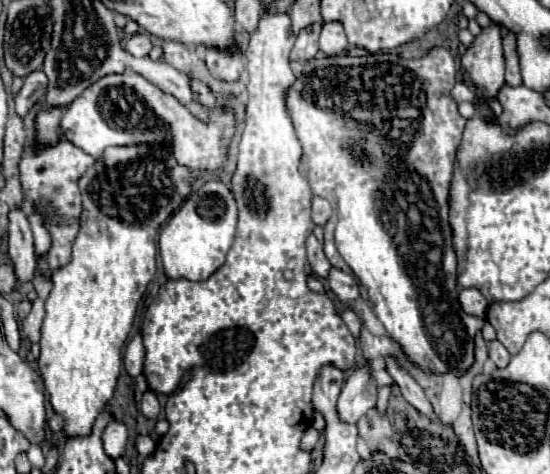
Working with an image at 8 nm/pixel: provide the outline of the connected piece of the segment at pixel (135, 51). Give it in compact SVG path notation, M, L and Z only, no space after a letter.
M132 35L126 41L126 51L132 53L134 57L144 57L152 51L152 41L148 39L148 35Z

